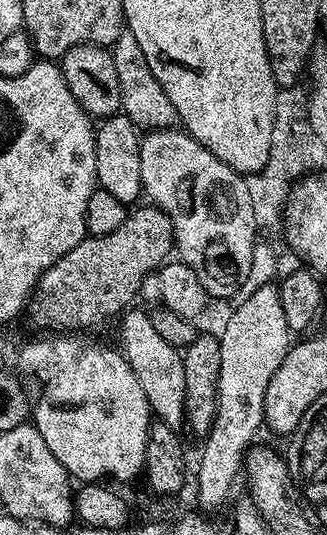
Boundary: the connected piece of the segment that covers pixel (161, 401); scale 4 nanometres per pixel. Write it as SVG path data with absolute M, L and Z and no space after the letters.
M129 309L119 319L119 322L121 321L119 349L127 358L134 376L138 376L138 384L142 384L142 392L146 392L149 411L161 422L175 428L183 427L186 372L181 351L177 347L166 344L166 340L162 340L158 328L154 328L151 313L143 314L136 309Z

